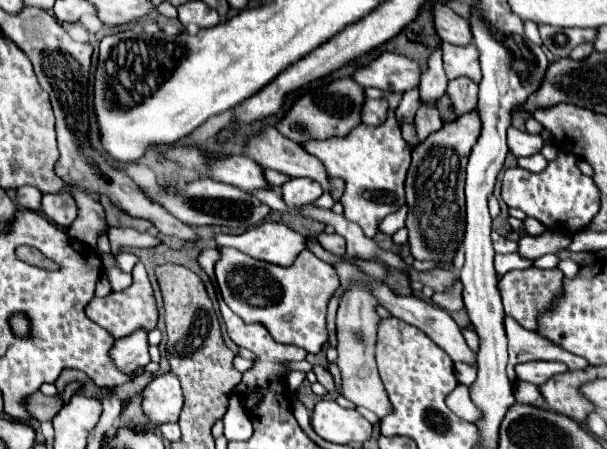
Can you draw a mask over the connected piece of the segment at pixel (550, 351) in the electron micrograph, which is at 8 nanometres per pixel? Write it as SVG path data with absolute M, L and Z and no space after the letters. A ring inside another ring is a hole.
M512 317L504 319L504 327L508 331L508 353L510 353L508 377L510 377L510 383L514 383L514 365L524 363L524 361L561 361L570 369L588 367L588 361L584 357L572 355L570 351L556 347L554 343L536 335L536 331L528 331L528 329L520 327Z

